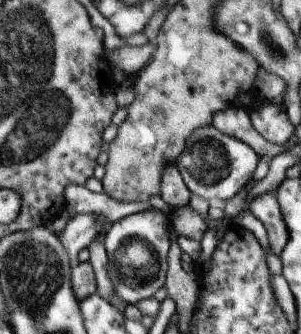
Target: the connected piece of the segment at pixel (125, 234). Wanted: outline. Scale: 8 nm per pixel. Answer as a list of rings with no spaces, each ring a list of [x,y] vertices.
[[[188,205],[171,210],[169,215],[155,208],[145,210],[141,207],[135,213],[114,221],[106,229],[102,243],[106,249],[107,275],[115,293],[126,304],[132,305],[135,305],[140,299],[153,296],[164,285],[166,257],[175,233],[199,243],[207,229],[201,215]]]

